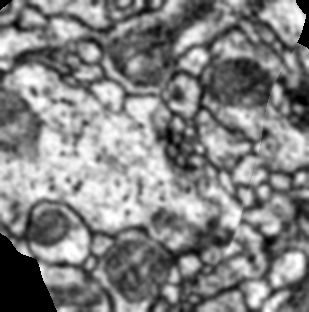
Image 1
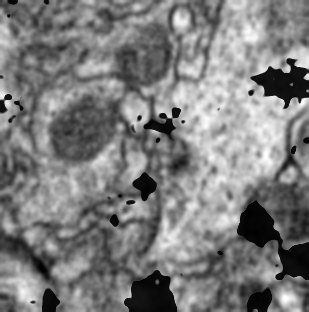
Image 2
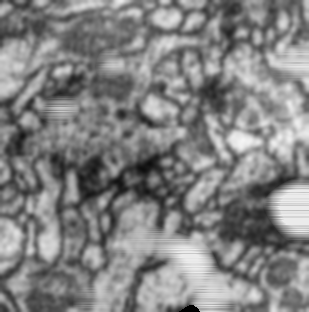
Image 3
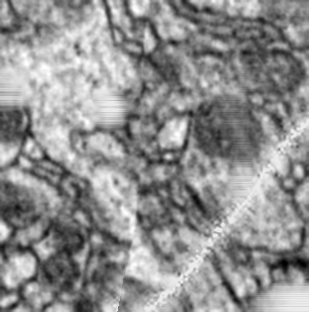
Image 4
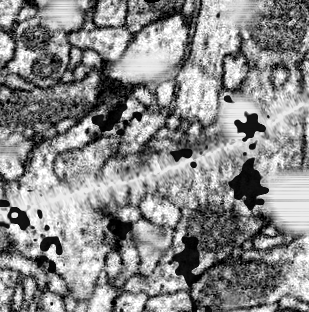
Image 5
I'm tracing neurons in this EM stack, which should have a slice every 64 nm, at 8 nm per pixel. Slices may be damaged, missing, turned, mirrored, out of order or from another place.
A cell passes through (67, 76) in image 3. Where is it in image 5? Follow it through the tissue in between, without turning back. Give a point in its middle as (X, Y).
(263, 241)

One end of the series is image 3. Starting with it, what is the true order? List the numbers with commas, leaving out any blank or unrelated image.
3, 5, 4, 2, 1

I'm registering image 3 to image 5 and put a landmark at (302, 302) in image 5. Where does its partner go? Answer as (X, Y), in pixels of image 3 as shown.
(25, 10)

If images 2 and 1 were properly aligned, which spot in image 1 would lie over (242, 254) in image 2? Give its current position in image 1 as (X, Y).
(187, 277)

